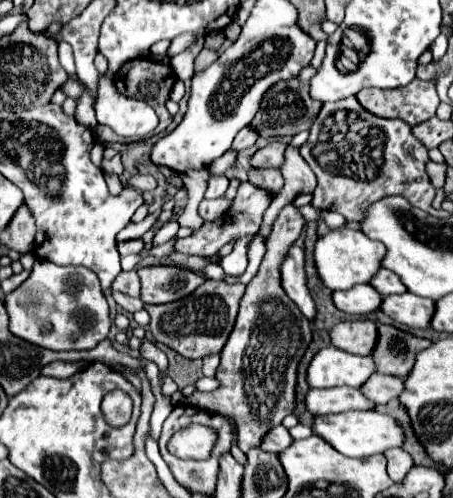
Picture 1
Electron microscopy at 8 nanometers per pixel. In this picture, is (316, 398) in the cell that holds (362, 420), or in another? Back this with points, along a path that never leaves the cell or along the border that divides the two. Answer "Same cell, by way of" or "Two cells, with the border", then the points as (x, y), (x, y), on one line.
Two cells, with the border (316, 416), (344, 413), (345, 411), (352, 410), (374, 410)

